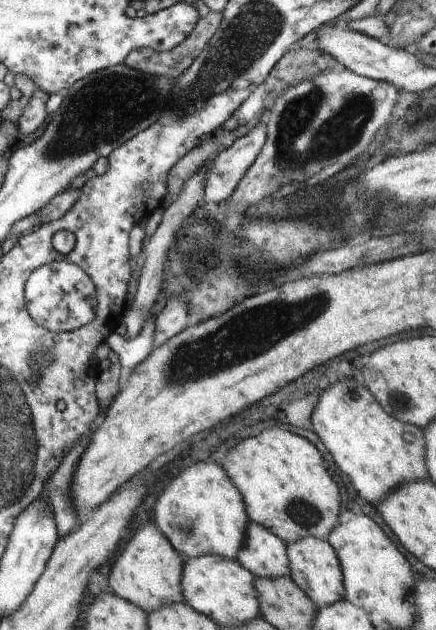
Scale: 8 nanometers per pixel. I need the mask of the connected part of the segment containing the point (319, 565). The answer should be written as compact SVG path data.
M306 536L295 544L286 545L286 548L291 570L290 577L317 608L331 606L331 604L346 598L339 558L328 540Z

